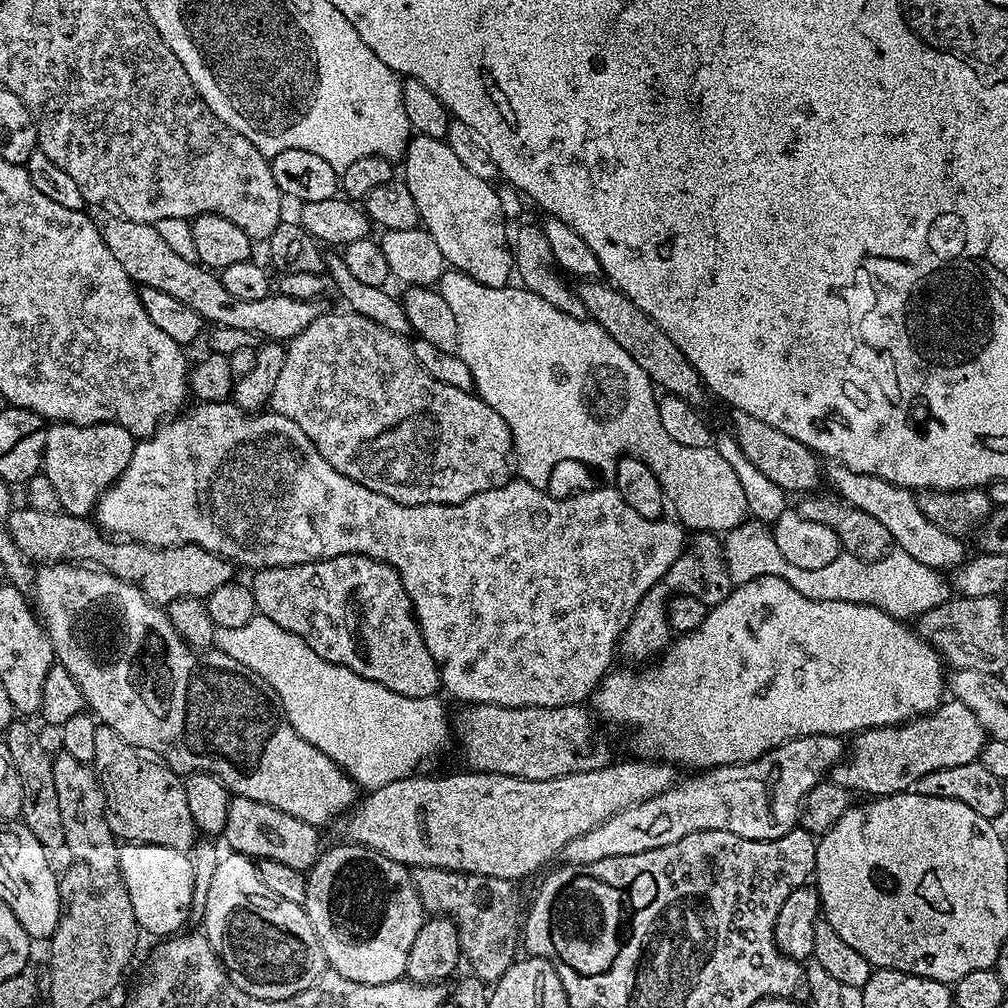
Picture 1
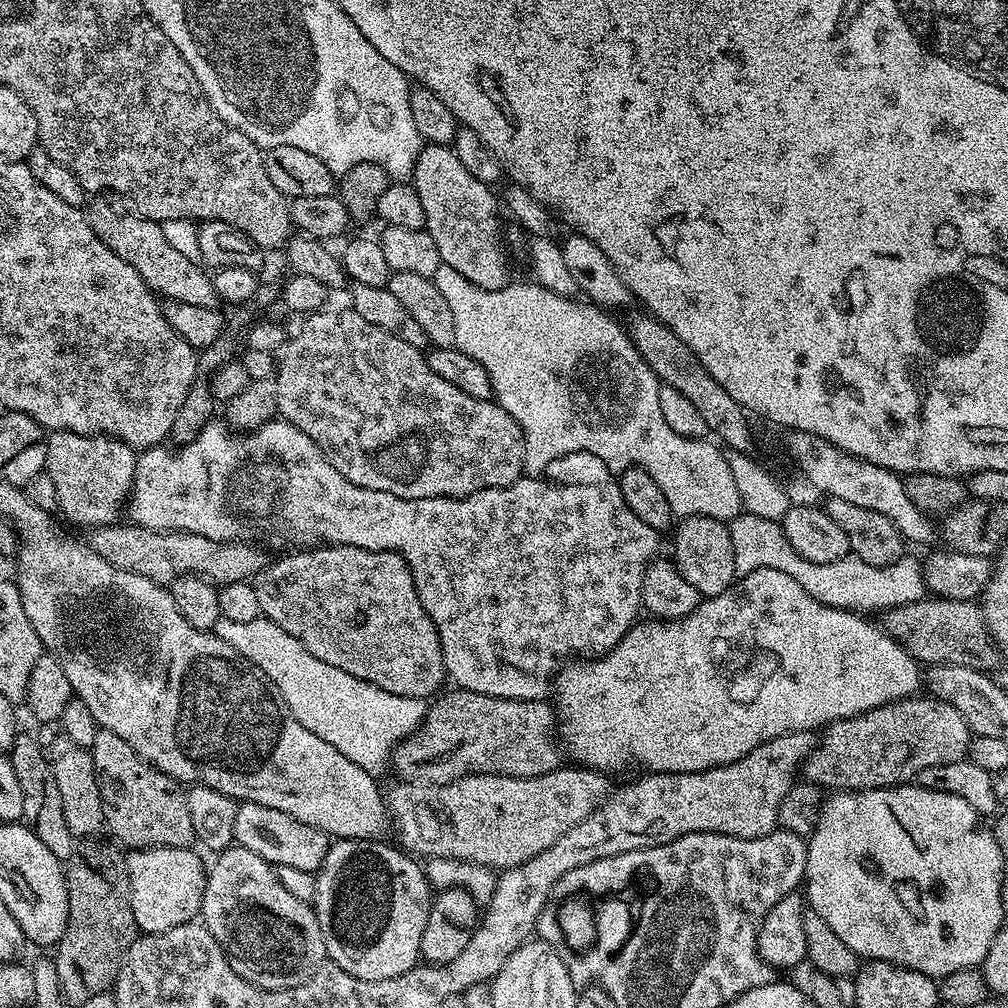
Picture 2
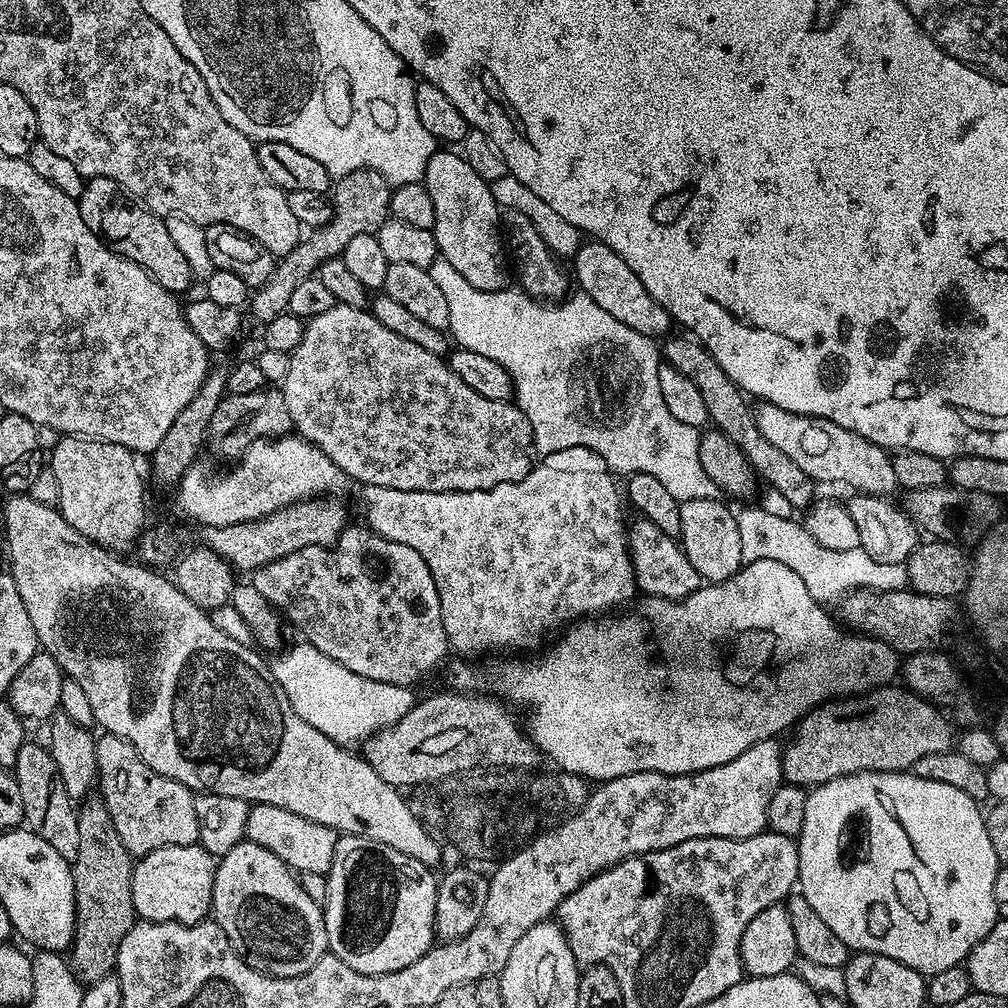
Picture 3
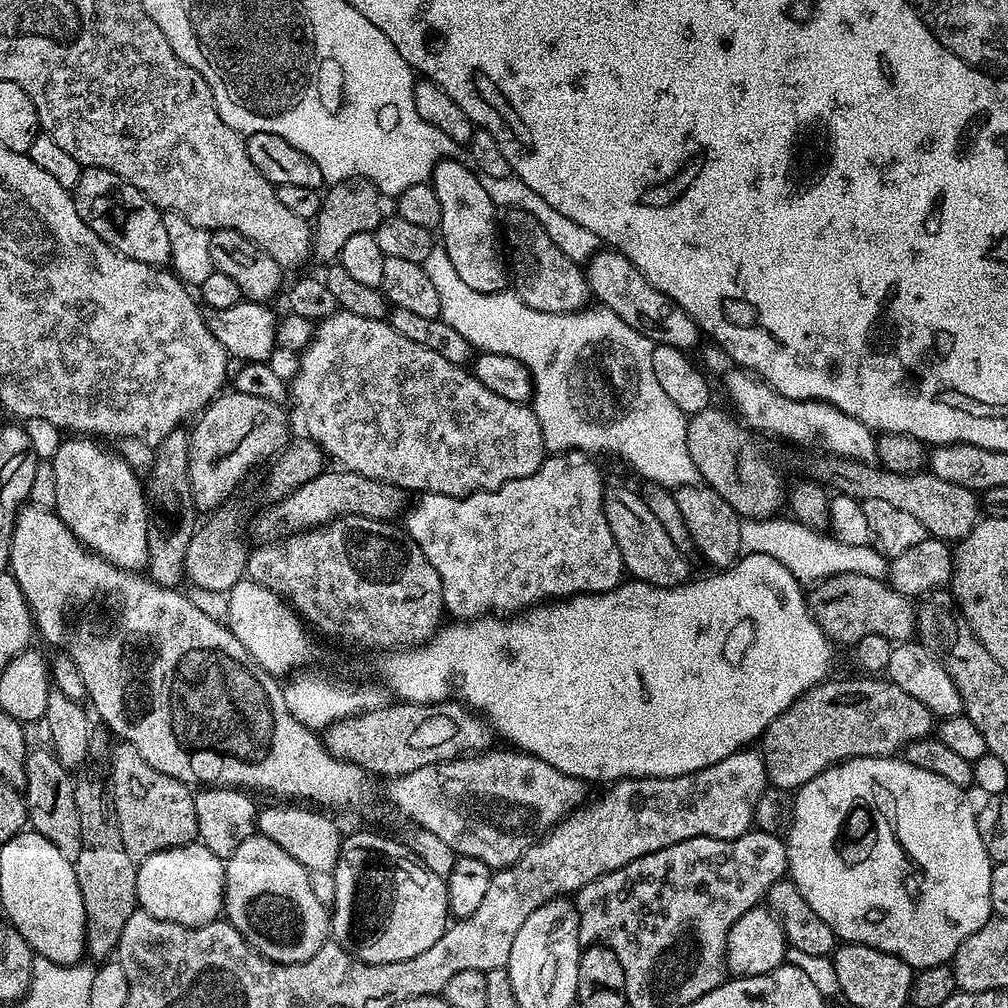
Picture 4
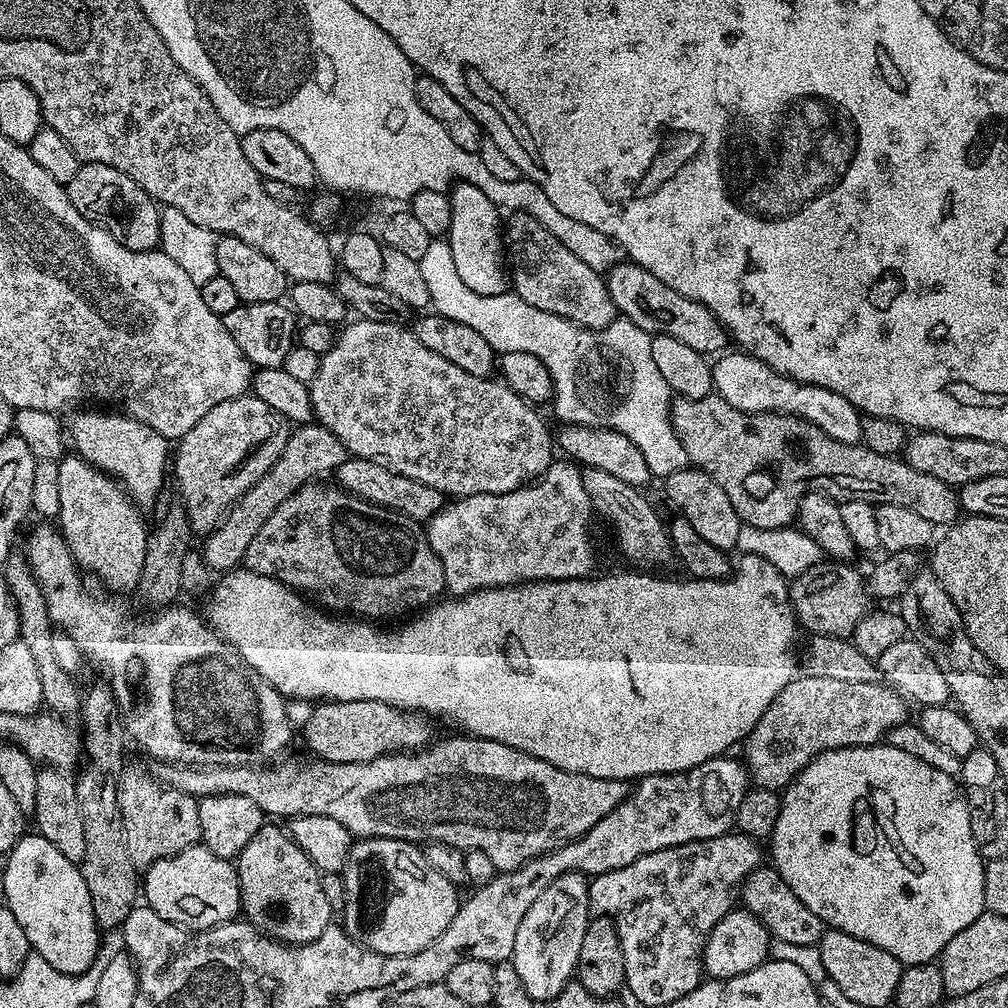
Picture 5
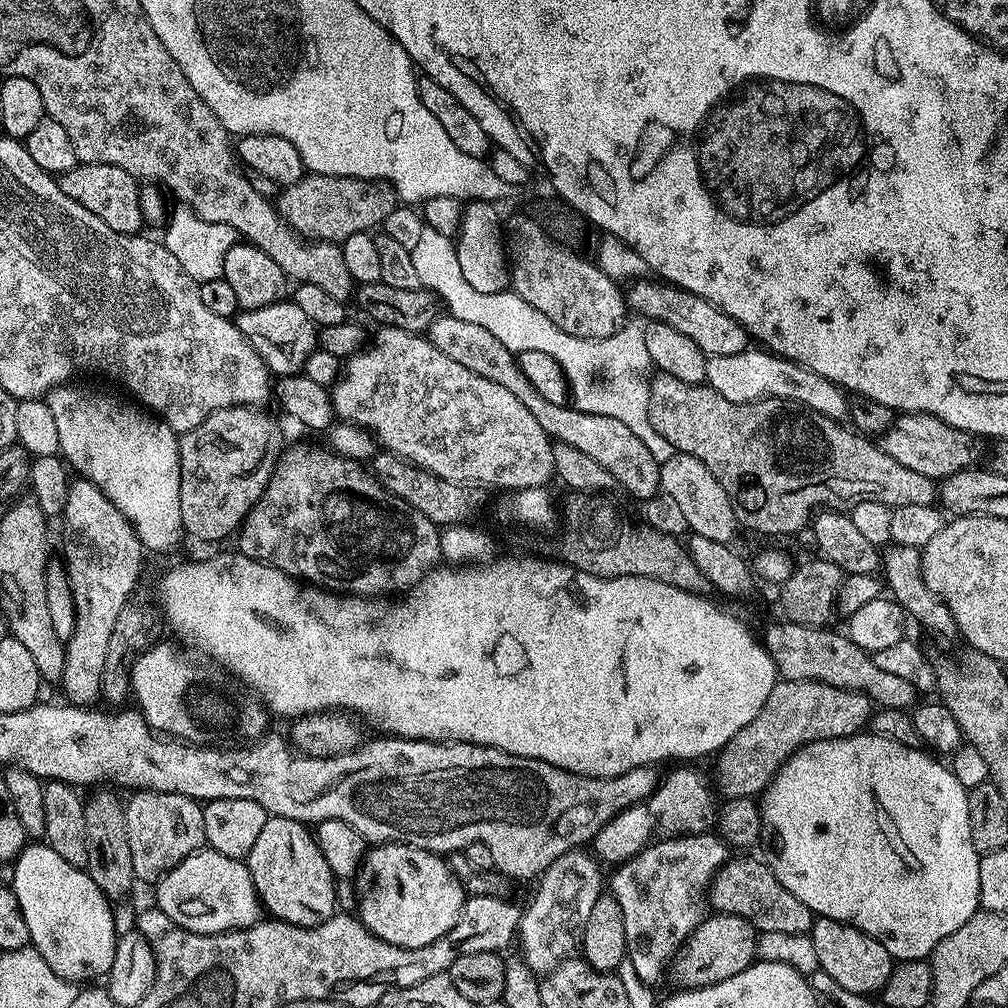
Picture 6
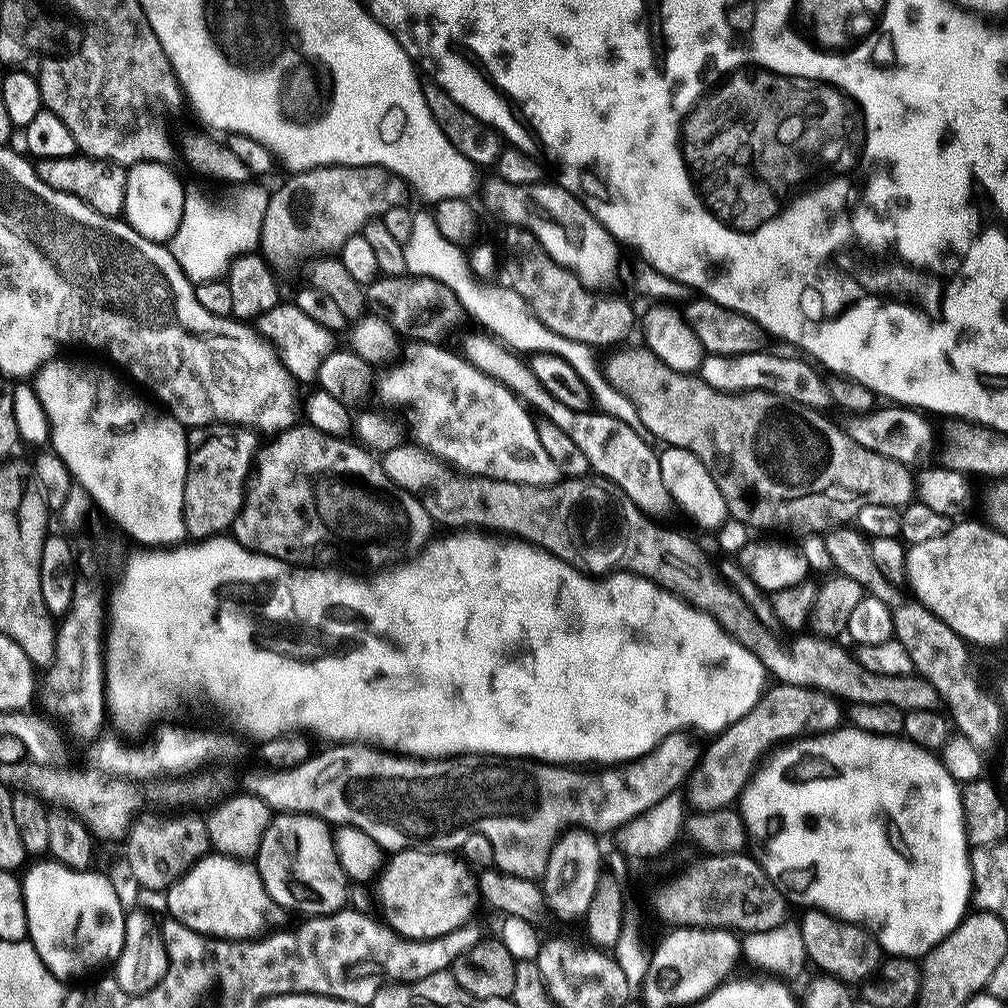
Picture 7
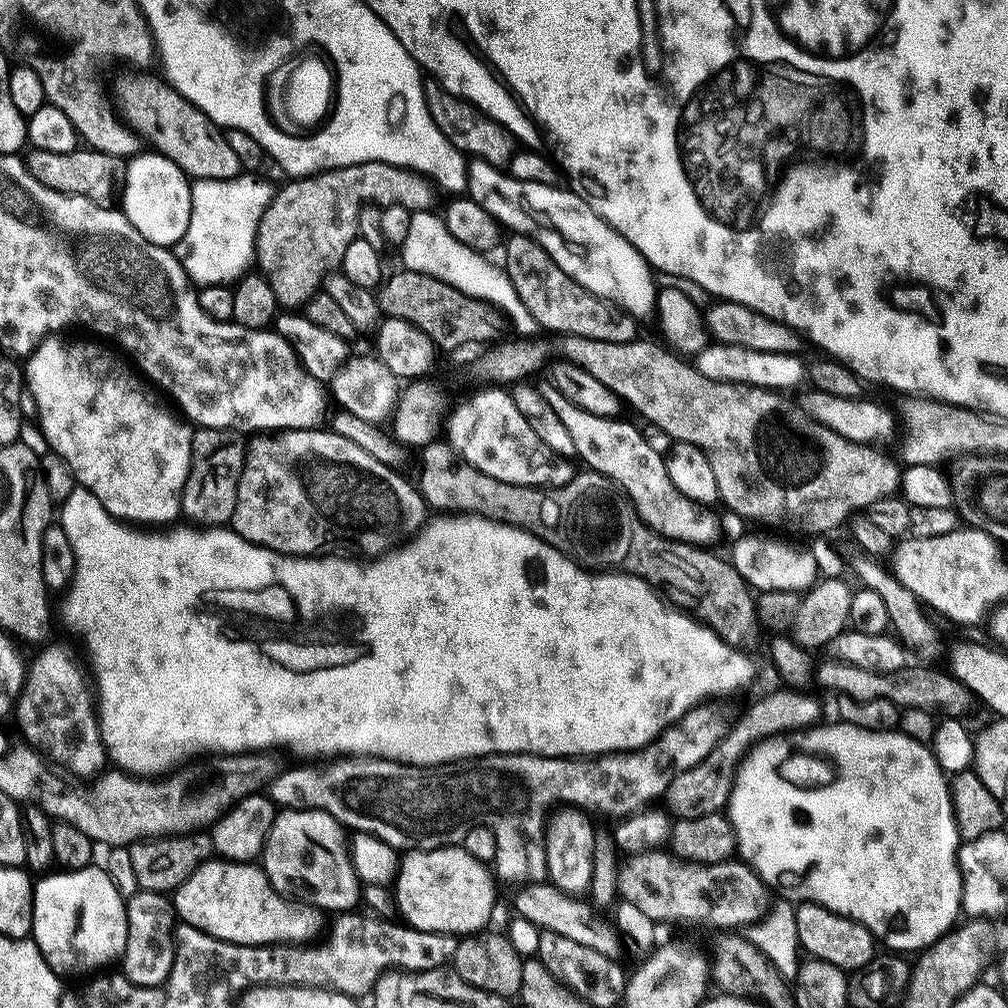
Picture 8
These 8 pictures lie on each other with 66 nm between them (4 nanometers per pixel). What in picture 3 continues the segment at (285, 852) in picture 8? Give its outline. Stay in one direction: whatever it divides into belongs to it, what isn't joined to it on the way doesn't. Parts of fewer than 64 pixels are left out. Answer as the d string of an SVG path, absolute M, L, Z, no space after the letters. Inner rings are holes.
M247 838L234 850L219 857L212 891L211 919L226 934L234 950L251 968L257 968L268 976L294 978L298 974L306 974L328 952L328 939L324 925L324 913L321 905L316 904L302 890L297 873L287 868L278 858L278 854L270 854L266 846L258 846Z

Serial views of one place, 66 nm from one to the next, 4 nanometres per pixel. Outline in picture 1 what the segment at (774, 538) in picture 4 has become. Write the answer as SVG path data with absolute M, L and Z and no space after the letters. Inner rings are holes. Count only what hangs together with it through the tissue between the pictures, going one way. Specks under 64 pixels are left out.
M745 522L741 526L727 531L722 540L724 546L724 560L728 564L728 576L732 579L733 585L745 584L754 578L763 576L773 576L782 578L794 590L798 590L806 598L811 600L825 600L826 602L854 602L855 604L865 604L881 608L886 614L890 614L895 620L905 622L913 618L926 614L926 610L934 610L942 606L950 599L950 584L944 580L939 571L930 566L925 566L923 562L918 562L918 558L910 558L910 554L899 550L893 550L886 554L884 560L859 560L853 556L842 554L830 562L830 566L822 566L822 570L802 570L802 566L794 566L786 562L782 550L778 550L778 542L774 542L772 529L764 523Z

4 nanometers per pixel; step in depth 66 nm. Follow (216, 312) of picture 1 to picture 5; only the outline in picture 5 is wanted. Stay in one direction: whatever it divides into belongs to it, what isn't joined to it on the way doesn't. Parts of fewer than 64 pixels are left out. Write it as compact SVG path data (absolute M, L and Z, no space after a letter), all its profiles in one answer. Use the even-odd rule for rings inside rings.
M81 163L78 174L70 178L66 191L74 210L98 227L105 228L122 246L139 252L151 252L160 243L160 208L157 201L142 190L122 170L105 164Z

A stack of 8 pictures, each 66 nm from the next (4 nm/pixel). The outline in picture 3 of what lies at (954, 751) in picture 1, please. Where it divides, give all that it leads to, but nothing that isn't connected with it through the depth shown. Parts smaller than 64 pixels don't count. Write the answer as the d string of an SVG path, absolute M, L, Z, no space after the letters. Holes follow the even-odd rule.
M877 686L863 694L829 700L806 713L795 725L791 733L792 741L783 745L782 770L785 781L811 790L817 784L859 772L906 772L925 754L949 751L954 744L953 721L936 705L908 691L907 687L892 687Z

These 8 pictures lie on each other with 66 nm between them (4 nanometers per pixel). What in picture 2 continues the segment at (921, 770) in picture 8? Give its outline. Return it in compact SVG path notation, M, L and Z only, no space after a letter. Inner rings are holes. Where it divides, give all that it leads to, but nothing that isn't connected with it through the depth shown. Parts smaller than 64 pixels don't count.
M915 782L895 784L893 788L862 788L859 792L840 790L829 796L832 797L823 801L816 829L806 840L808 861L802 888L806 893L807 907L816 912L818 918L822 918L826 926L830 926L830 930L834 930L834 934L838 934L838 938L842 938L842 942L846 942L846 946L850 946L850 950L854 950L854 954L865 961L890 962L899 968L909 968L933 978L943 978L954 974L954 970L983 965L994 938L1006 920L1006 913L1002 910L1002 882L1006 878L1006 862L991 831L980 825L983 824L982 817L976 813L974 806L958 798L958 794L921 788Z

